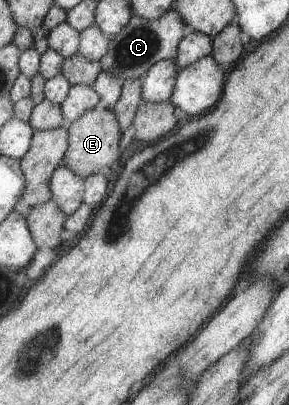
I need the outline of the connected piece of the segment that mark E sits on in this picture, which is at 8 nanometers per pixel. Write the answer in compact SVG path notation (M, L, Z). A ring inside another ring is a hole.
M99 107L89 110L73 123L69 124L69 147L64 157L64 166L72 172L80 175L80 178L87 179L92 175L102 172L102 168L108 170L114 162L119 161L124 149L120 148L122 128L118 116L114 110Z

